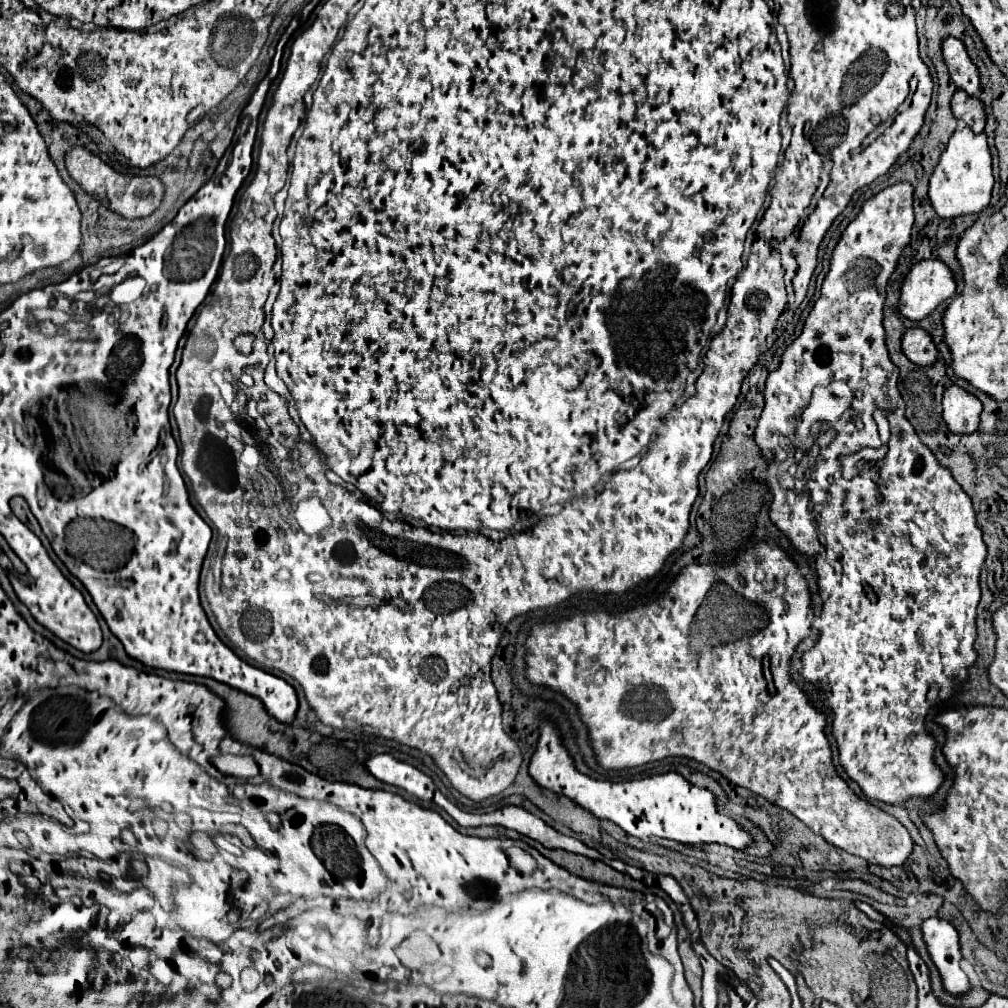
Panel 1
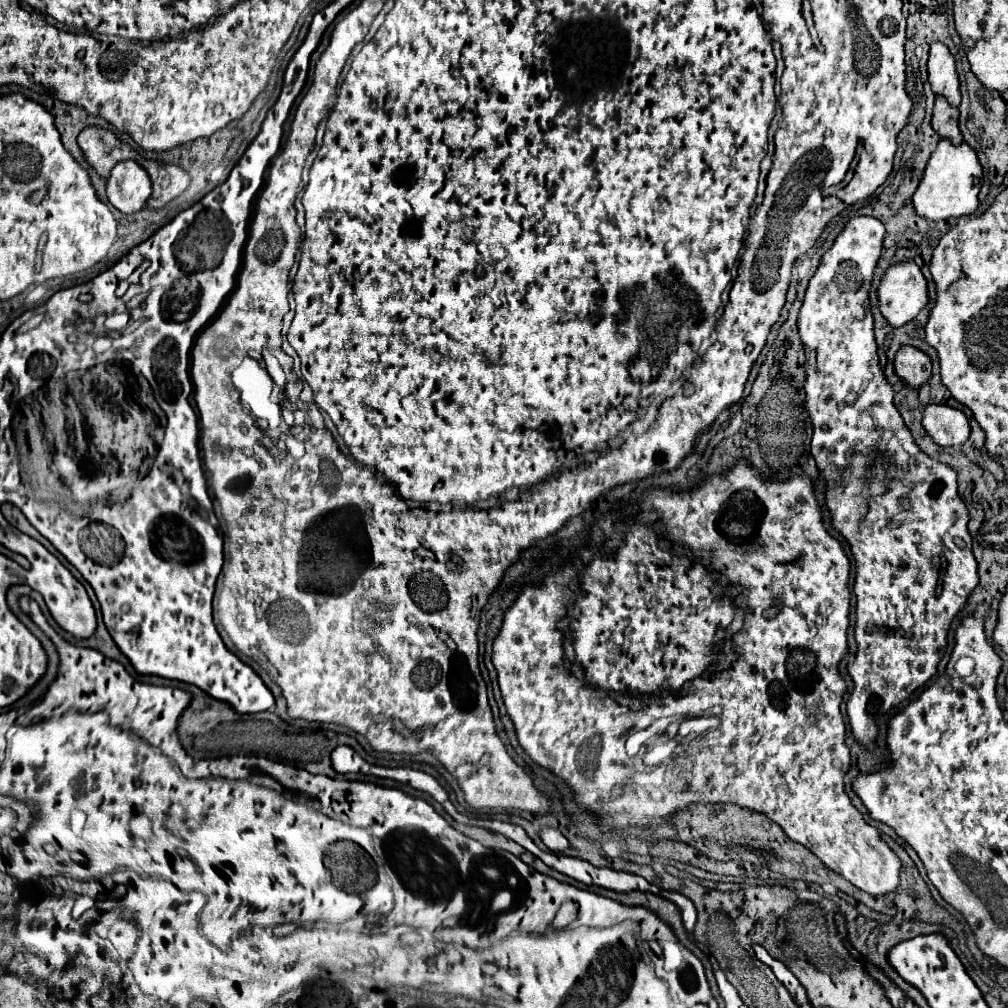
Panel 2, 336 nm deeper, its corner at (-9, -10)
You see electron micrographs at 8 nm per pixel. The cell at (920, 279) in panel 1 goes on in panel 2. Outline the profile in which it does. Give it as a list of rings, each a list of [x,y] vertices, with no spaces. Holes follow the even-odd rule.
[[[913,260],[895,264],[885,272],[879,286],[879,308],[891,326],[905,326],[927,304],[927,280]]]

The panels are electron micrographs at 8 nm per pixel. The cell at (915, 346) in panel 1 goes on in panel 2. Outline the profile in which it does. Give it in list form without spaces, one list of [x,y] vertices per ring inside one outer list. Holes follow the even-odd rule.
[[[901,346],[895,356],[897,376],[901,376],[913,388],[919,388],[929,380],[931,368],[931,358],[915,346]]]

